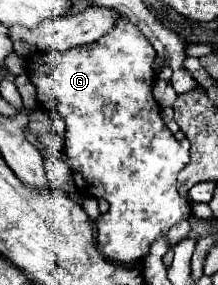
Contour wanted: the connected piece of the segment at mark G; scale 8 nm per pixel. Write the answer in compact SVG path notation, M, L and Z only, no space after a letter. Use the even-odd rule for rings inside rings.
M121 17L117 21L117 25L107 35L103 35L99 41L95 41L91 45L81 45L81 47L75 47L75 49L63 51L63 53L33 53L27 59L27 75L29 75L31 83L37 87L37 101L39 103L53 101L55 103L55 111L59 111L63 115L65 123L67 123L65 155L67 155L69 167L73 171L73 179L75 179L77 189L83 195L103 197L111 205L105 215L99 215L95 219L95 227L97 227L97 247L99 247L99 251L103 253L105 259L109 259L111 263L117 263L117 265L133 265L133 263L141 261L143 255L147 255L147 247L151 247L151 243L159 235L167 235L169 229L175 223L179 223L181 219L187 219L191 215L191 203L189 203L189 199L185 199L185 197L181 197L177 193L177 173L189 163L189 143L187 141L177 141L175 135L167 129L165 121L161 119L161 107L159 107L159 103L153 97L153 85L155 85L155 79L157 79L155 59L157 59L157 53L151 47L151 43L147 43L147 39L143 37L143 33L129 19L125 19L125 17Z

